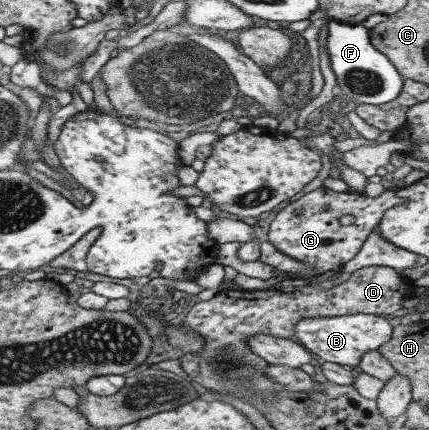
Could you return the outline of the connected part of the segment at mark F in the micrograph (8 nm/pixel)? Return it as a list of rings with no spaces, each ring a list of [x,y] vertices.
[[[329,20],[325,37],[325,53],[336,78],[336,88],[353,104],[385,105],[397,98],[404,78],[395,70],[389,59],[371,46],[366,28],[361,23],[350,24]]]

